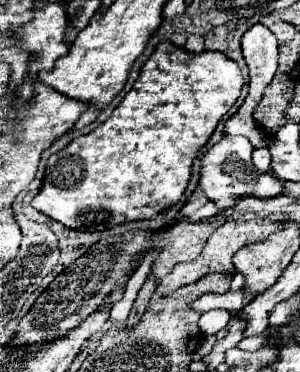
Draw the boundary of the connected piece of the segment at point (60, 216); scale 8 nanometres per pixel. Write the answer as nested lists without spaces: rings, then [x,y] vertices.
[[[161,40],[143,64],[133,88],[125,94],[109,120],[85,136],[77,136],[63,150],[49,156],[45,182],[31,206],[67,228],[105,230],[119,222],[157,218],[159,212],[179,202],[191,176],[191,164],[199,148],[209,140],[217,122],[229,112],[241,94],[243,76],[239,66],[221,52],[193,54]]]

